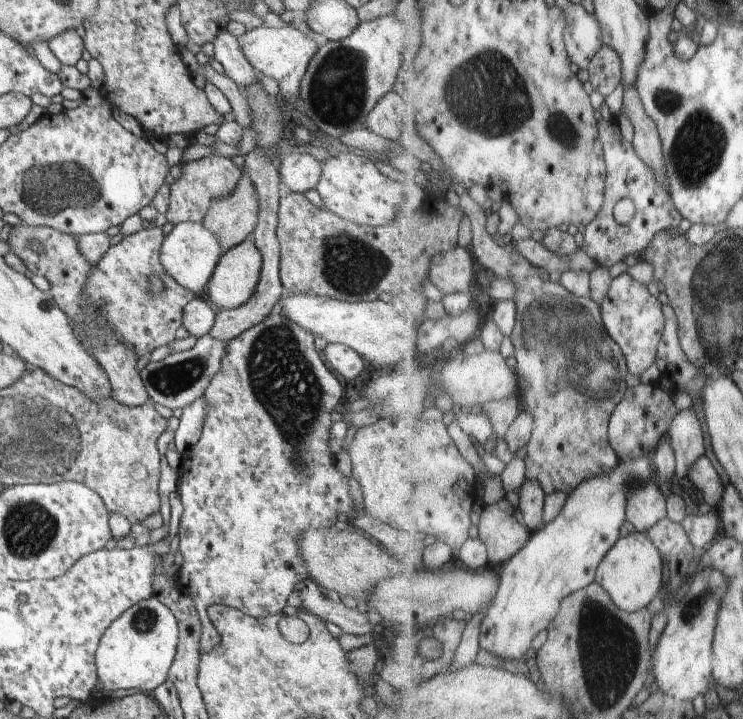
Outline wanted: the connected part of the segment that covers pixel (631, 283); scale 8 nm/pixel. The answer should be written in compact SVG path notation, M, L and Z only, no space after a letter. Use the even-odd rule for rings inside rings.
M626 272L615 278L608 297L602 302L606 325L625 351L633 374L642 375L658 363L667 326L665 301L666 298L654 296L650 286Z

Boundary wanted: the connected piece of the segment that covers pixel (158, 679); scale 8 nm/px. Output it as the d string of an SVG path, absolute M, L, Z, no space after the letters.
M151 596L130 606L105 632L95 653L98 687L106 692L136 689L153 693L169 679L179 640L178 624L172 610Z

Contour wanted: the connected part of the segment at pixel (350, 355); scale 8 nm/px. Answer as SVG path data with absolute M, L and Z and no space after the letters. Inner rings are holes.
M328 343L328 346L324 348L324 354L328 366L332 366L332 370L340 374L344 380L352 380L360 376L362 371L369 366L356 350L341 343Z

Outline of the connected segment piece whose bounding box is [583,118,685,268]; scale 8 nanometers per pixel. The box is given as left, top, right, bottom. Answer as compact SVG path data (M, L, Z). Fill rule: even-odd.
M600 118L596 123L600 126L600 138L604 140L604 160L608 166L604 193L606 200L598 218L587 226L583 250L586 250L590 256L596 256L600 264L611 268L618 262L626 260L628 256L643 258L660 232L678 228L685 217L678 210L671 192L660 184L656 169L648 166L634 145L624 140L624 132L618 126L616 118L609 120ZM624 198L632 198L638 202L638 216L630 224L620 224L618 218L614 216L618 202L622 202Z

